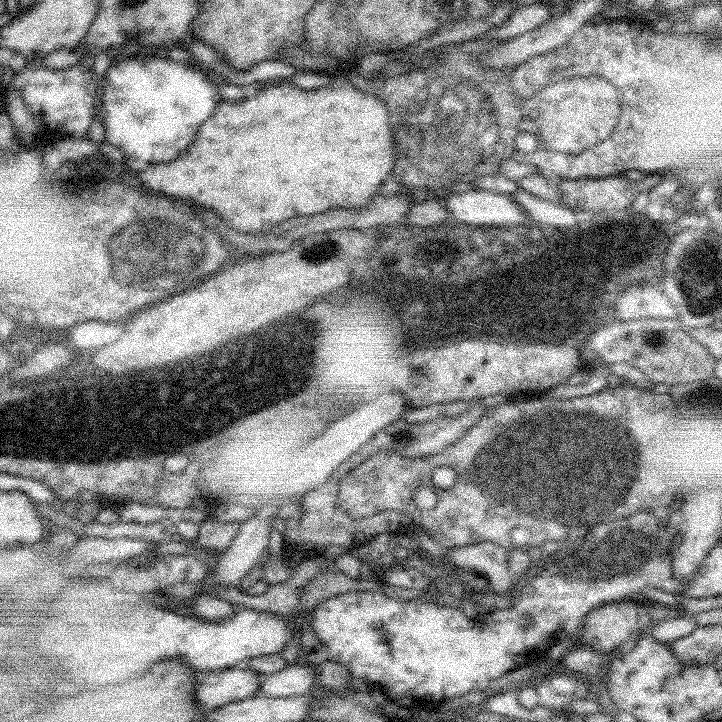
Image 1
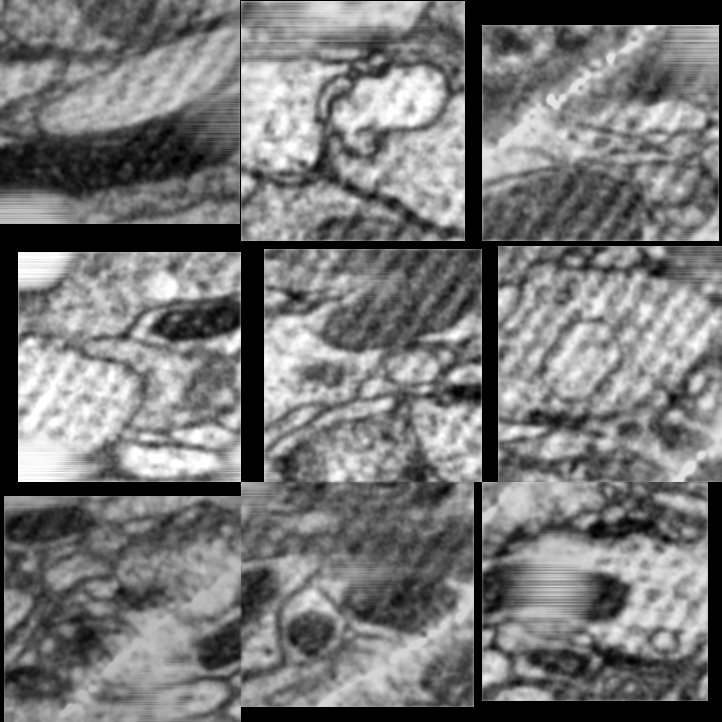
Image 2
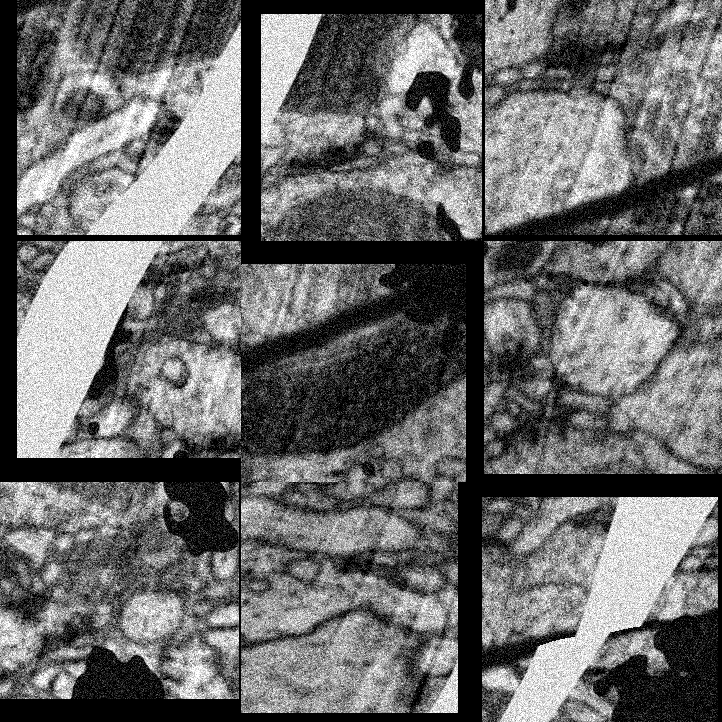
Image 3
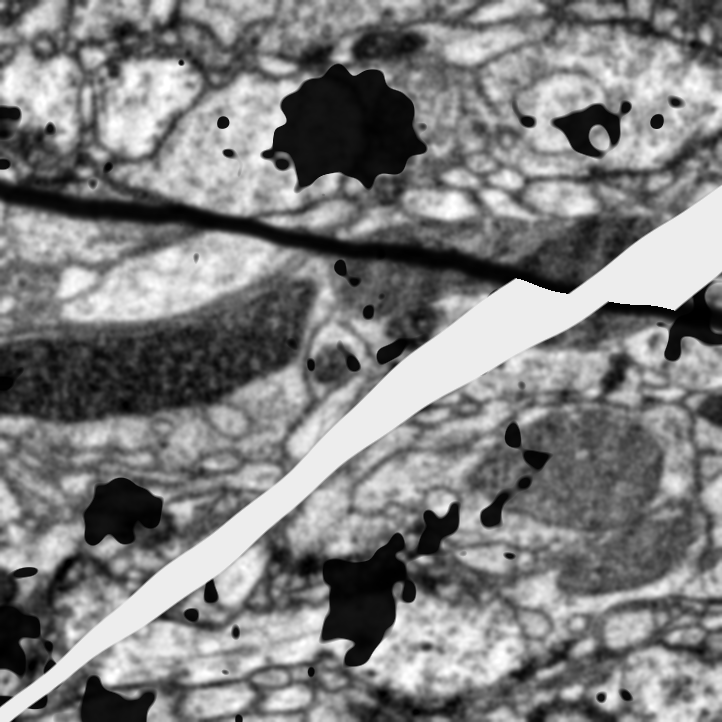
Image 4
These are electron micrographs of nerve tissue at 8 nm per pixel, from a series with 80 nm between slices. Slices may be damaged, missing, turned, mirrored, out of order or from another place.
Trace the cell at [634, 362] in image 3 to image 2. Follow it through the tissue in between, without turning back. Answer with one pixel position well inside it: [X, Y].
[406, 97]

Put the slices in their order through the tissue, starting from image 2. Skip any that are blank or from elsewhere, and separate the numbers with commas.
2, 4, 1, 3

